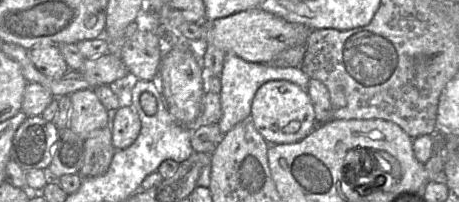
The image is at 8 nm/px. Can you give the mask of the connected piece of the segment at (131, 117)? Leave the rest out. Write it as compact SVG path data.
M125 101L112 114L112 141L116 150L132 145L140 134L141 121L137 111Z

